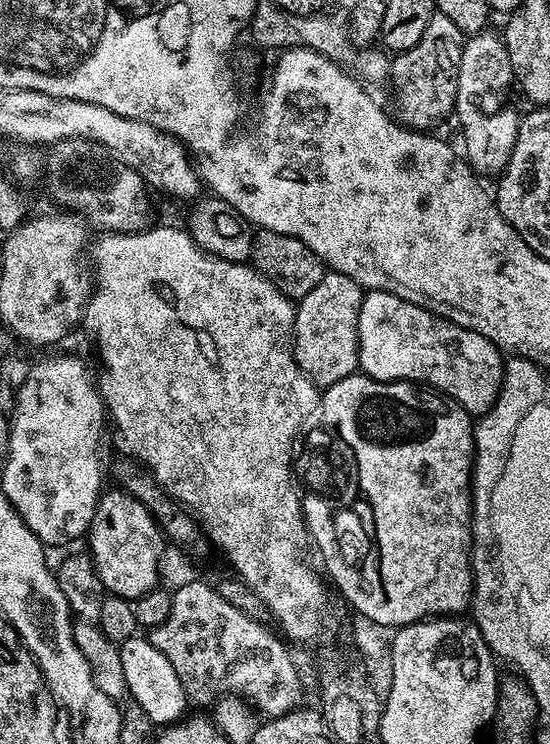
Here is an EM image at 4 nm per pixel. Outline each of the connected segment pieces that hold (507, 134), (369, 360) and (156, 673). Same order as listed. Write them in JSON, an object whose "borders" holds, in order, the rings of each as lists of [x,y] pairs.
{"borders":[[[[485,30],[465,39],[460,49],[458,82],[456,83],[456,119],[462,126],[464,153],[466,162],[477,175],[499,175],[508,165],[514,142],[517,140],[517,127],[520,124],[519,113],[504,108],[490,114],[482,112],[475,101],[488,92],[498,92],[504,86],[512,84],[514,77],[508,52],[503,41]]],[[[373,291],[365,295],[360,307],[358,334],[360,335],[359,371],[363,375],[373,376],[375,380],[419,382],[459,404],[470,414],[483,414],[496,403],[496,395],[499,394],[504,381],[506,360],[501,349],[482,334],[466,330],[450,320],[442,320],[425,308],[419,308],[398,298],[392,292]]],[[[134,635],[129,640],[119,641],[118,644],[128,695],[142,710],[146,710],[153,725],[174,724],[189,711],[187,708],[190,697],[184,691],[182,682],[178,682],[178,674],[174,674],[174,666],[170,666],[166,654],[162,654],[162,650],[158,650],[158,646],[154,646],[151,639],[144,637],[143,640],[142,636]]]]}

